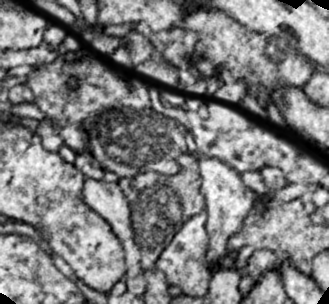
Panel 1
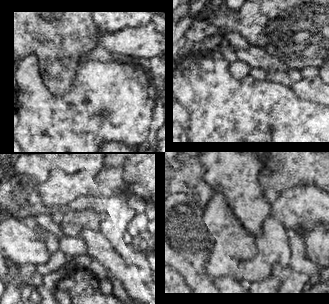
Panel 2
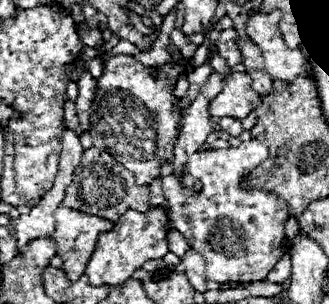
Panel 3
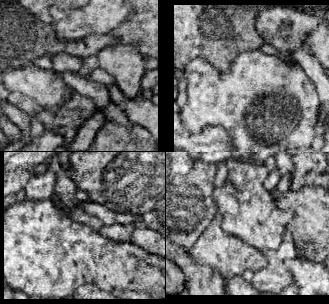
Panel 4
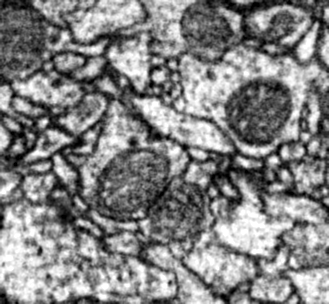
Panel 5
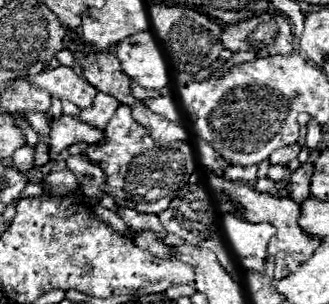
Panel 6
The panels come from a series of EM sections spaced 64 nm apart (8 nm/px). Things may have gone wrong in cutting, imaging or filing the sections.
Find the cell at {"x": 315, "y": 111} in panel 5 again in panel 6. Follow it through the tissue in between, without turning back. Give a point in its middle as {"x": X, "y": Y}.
{"x": 315, "y": 133}

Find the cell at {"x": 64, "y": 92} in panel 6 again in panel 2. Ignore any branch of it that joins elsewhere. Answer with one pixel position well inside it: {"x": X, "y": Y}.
{"x": 20, "y": 243}

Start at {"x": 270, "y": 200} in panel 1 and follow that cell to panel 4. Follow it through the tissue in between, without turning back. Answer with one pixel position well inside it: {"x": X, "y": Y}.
{"x": 310, "y": 168}

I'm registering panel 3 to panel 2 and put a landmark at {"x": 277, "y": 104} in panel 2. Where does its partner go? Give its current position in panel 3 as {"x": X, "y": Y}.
{"x": 47, "y": 114}

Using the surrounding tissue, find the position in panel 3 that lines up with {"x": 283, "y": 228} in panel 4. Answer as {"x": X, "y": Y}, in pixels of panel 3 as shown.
{"x": 111, "y": 287}

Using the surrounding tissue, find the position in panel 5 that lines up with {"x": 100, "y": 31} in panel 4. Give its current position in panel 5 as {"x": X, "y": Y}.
{"x": 108, "y": 28}

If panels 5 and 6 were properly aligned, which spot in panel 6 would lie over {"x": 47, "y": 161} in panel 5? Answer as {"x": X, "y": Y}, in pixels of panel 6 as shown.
{"x": 61, "y": 158}

